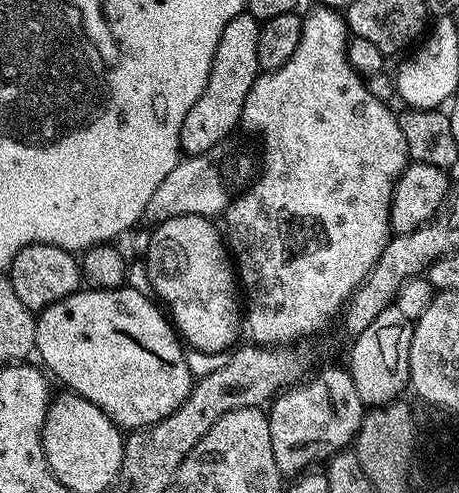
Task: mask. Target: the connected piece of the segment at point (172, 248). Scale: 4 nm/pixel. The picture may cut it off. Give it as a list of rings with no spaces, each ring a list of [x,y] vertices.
[[[178,215],[159,223],[148,242],[146,265],[152,294],[166,307],[166,313],[181,339],[191,349],[222,354],[229,351],[237,343],[236,337],[242,334],[242,302],[238,297],[238,275],[233,259],[222,237],[221,227],[215,224],[212,218],[202,215]]]

